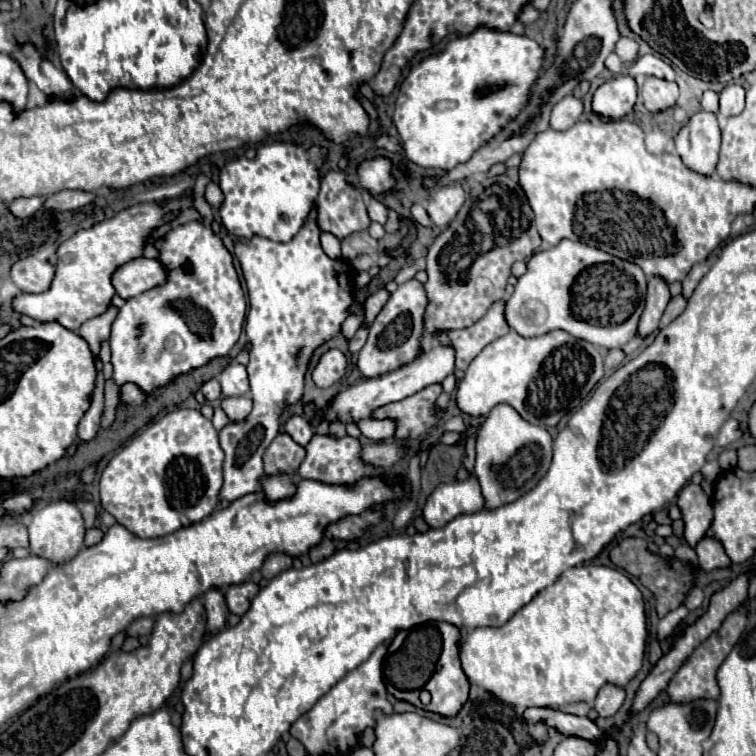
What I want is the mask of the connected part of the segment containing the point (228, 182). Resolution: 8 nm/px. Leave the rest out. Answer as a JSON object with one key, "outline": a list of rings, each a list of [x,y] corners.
{"outline":[[[290,142],[262,144],[254,160],[234,160],[220,172],[224,204],[220,216],[230,234],[238,238],[264,236],[276,242],[288,242],[306,222],[308,212],[320,190],[318,168],[326,152],[318,146],[304,150]]]}

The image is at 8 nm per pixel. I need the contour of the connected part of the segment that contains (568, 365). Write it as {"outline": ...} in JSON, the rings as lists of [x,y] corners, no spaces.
{"outline":[[[510,330],[490,342],[470,362],[456,388],[456,402],[460,410],[470,416],[486,416],[494,404],[506,402],[516,408],[524,420],[548,428],[578,410],[604,374],[600,350],[586,340],[578,340],[564,330],[552,330],[536,338],[524,338],[516,330]]]}

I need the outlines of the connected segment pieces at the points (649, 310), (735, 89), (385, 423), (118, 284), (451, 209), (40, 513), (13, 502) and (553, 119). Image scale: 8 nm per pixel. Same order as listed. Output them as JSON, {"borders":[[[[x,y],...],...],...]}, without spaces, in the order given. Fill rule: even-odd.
{"borders":[[[[660,276],[648,278],[648,294],[646,294],[646,308],[640,318],[638,334],[648,336],[658,330],[658,322],[662,318],[662,312],[666,310],[666,304],[670,302],[670,290],[668,282]]],[[[730,84],[720,92],[720,116],[736,116],[744,110],[744,88]]],[[[364,418],[360,422],[356,422],[356,426],[360,428],[360,432],[370,438],[370,440],[390,440],[394,436],[394,422],[392,420],[370,420]]],[[[156,258],[130,260],[128,264],[120,266],[112,276],[112,284],[118,296],[122,298],[134,298],[164,282],[166,282],[166,268]]],[[[450,184],[444,188],[436,188],[430,196],[428,196],[428,204],[426,210],[432,218],[432,222],[440,228],[446,228],[454,216],[458,214],[458,210],[464,204],[464,194],[462,194],[462,186],[460,184]]],[[[66,500],[50,502],[32,514],[32,520],[28,524],[30,550],[34,556],[46,558],[52,564],[64,564],[64,562],[70,562],[82,548],[84,532],[86,532],[86,528],[84,528],[82,514],[72,502],[66,502]]],[[[24,492],[24,494],[16,494],[16,496],[8,498],[8,500],[4,502],[4,508],[6,508],[10,514],[22,514],[24,510],[32,508],[32,502],[34,502],[34,498]]],[[[566,96],[564,100],[560,100],[556,106],[554,106],[554,112],[550,116],[550,128],[552,130],[568,130],[582,114],[584,106],[578,98],[574,96]]]]}

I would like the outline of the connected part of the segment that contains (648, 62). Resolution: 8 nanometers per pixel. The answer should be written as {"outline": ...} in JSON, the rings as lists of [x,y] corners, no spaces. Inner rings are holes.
{"outline":[[[654,54],[640,56],[638,62],[634,66],[630,66],[626,72],[632,74],[632,76],[646,74],[646,76],[656,76],[656,78],[664,78],[664,80],[674,80],[676,78],[676,72],[672,70],[672,66],[668,66],[664,60],[656,58]]]}

